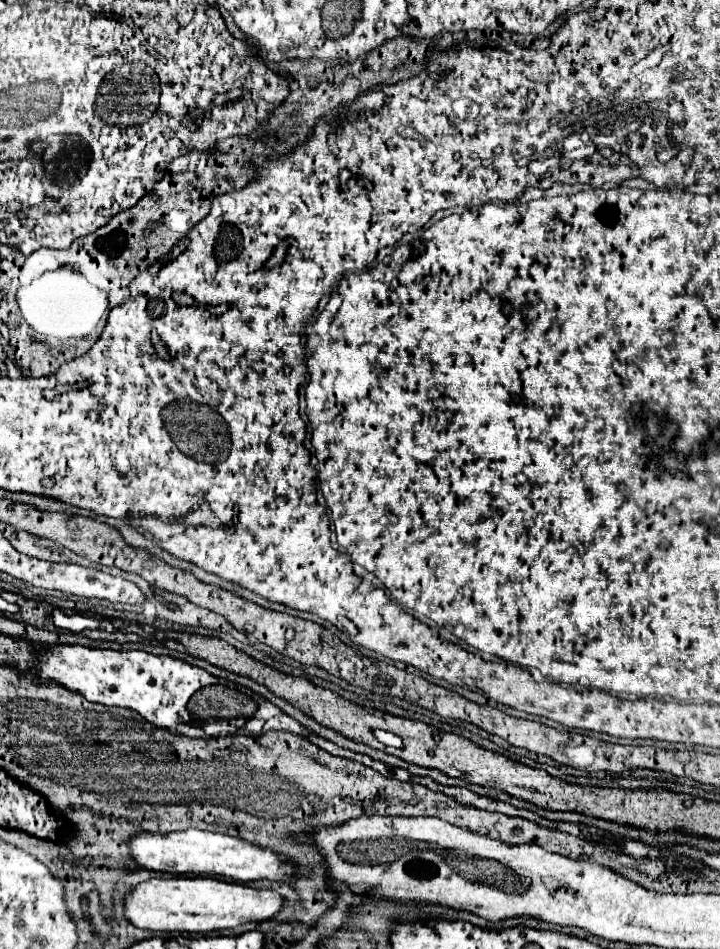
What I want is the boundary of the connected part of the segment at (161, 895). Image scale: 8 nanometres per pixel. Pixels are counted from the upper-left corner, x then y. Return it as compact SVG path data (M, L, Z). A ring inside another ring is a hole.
M207 876L191 878L151 878L125 894L123 912L127 922L155 932L209 932L235 928L251 920L273 918L283 898L271 890L255 890Z

